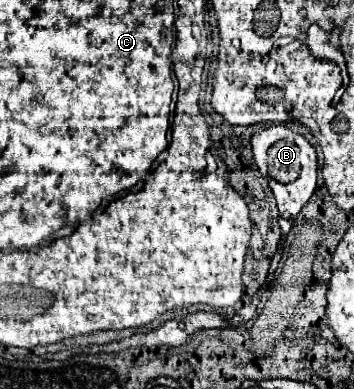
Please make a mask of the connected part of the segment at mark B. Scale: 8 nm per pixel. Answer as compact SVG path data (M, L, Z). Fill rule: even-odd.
M276 124L276 126L264 128L252 136L252 152L254 152L254 160L258 164L260 174L266 176L266 180L272 188L280 216L286 220L294 220L296 214L304 208L304 204L310 200L310 196L316 190L318 158L316 158L314 146L302 134L296 134L290 128ZM280 182L288 182L288 184L280 184Z

